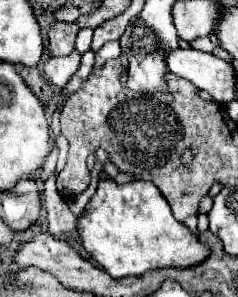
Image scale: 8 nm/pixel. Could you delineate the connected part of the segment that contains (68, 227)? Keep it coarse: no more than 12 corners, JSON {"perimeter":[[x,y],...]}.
{"perimeter":[[57,171],[45,181],[49,233],[73,233],[77,215],[55,189]]}

